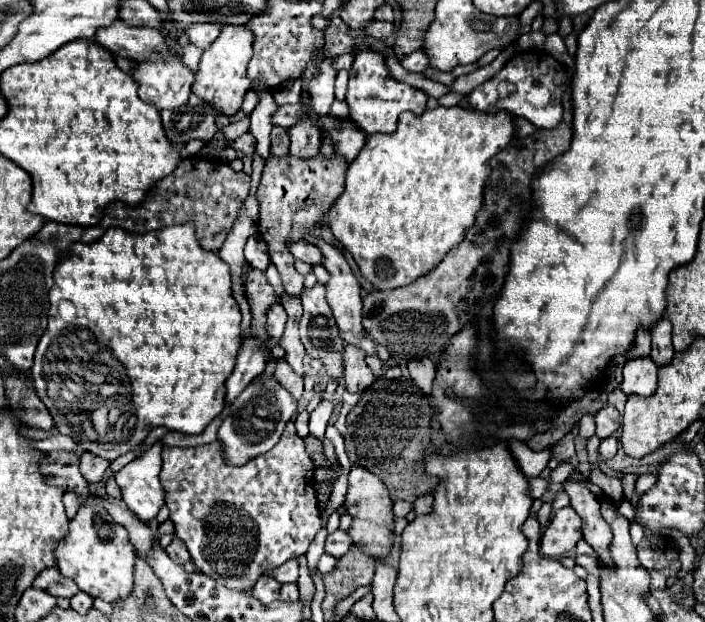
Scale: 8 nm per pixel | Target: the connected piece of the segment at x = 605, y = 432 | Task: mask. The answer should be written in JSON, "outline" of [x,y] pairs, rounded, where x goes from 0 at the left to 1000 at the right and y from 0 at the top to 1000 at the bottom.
{"outline":[[[858,651],[855,658],[847,661],[844,667],[844,677],[847,677],[847,699],[855,706],[855,703],[864,703],[875,693],[878,686],[878,661],[870,654],[870,651]]]}

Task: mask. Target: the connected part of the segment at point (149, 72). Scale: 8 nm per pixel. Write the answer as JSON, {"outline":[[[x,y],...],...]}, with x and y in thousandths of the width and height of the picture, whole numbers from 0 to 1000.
{"outline":[[[257,92],[234,98],[194,98],[194,111],[186,121],[197,133],[197,156],[206,166],[220,169],[226,178],[262,169],[277,127]]]}

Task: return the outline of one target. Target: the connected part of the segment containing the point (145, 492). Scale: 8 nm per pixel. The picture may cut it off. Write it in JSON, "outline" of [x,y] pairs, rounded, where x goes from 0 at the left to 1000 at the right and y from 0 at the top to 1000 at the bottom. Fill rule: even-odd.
{"outline":[[[223,709],[200,735],[163,760],[172,802],[200,838],[217,834],[231,812],[231,783],[226,777],[228,725],[231,712]]]}

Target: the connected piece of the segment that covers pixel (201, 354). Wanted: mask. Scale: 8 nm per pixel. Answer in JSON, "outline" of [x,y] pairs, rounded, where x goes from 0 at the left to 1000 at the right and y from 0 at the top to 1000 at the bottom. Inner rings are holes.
{"outline":[[[262,359],[262,362],[243,362],[226,371],[214,371],[214,375],[183,375],[177,368],[169,365],[155,365],[143,384],[138,384],[135,391],[104,391],[95,404],[95,410],[84,413],[84,423],[78,429],[75,439],[75,461],[70,468],[70,526],[61,535],[52,564],[50,564],[50,584],[44,590],[44,606],[47,606],[47,619],[52,635],[58,638],[58,645],[64,648],[64,654],[72,661],[78,686],[84,690],[84,696],[104,703],[106,709],[112,709],[118,715],[121,725],[140,732],[152,741],[160,741],[166,735],[172,735],[174,728],[186,725],[194,712],[200,712],[206,706],[206,699],[226,683],[234,683],[243,693],[257,693],[257,696],[285,696],[302,670],[308,670],[316,661],[319,651],[319,609],[328,603],[330,587],[333,587],[333,574],[339,568],[342,548],[339,548],[339,519],[342,519],[342,503],[339,503],[339,490],[330,481],[330,465],[328,465],[328,442],[325,442],[325,426],[302,404],[291,404],[277,378],[277,362],[274,359]],[[129,603],[160,603],[160,622],[172,625],[172,641],[143,641],[138,632],[129,629],[115,629],[115,619],[121,622],[129,609]],[[135,664],[152,664],[149,677],[138,677]]]}

